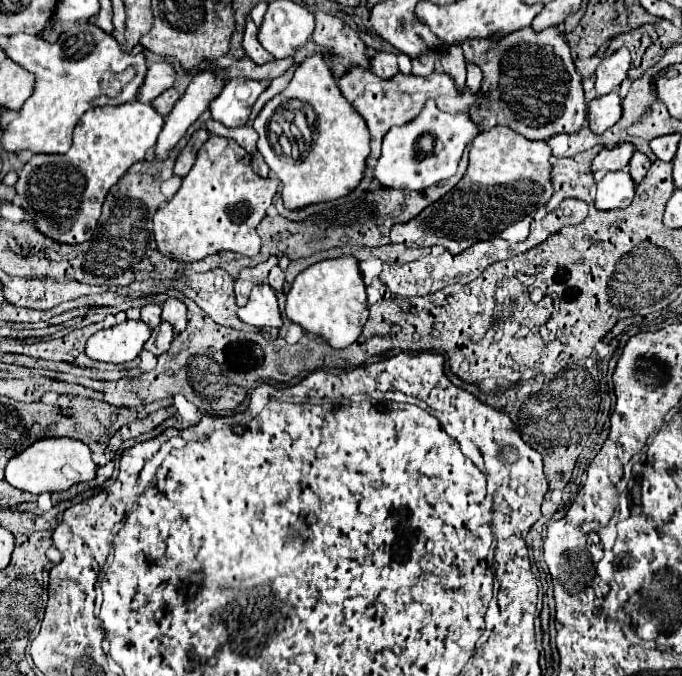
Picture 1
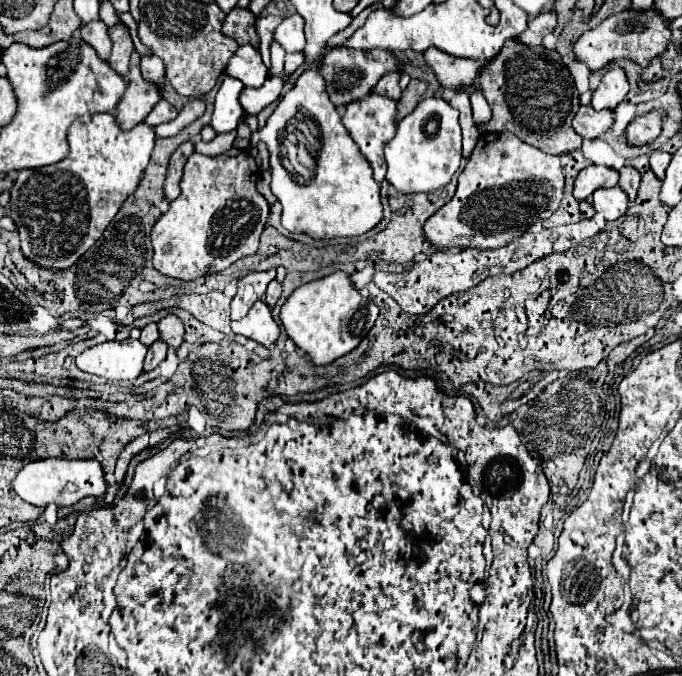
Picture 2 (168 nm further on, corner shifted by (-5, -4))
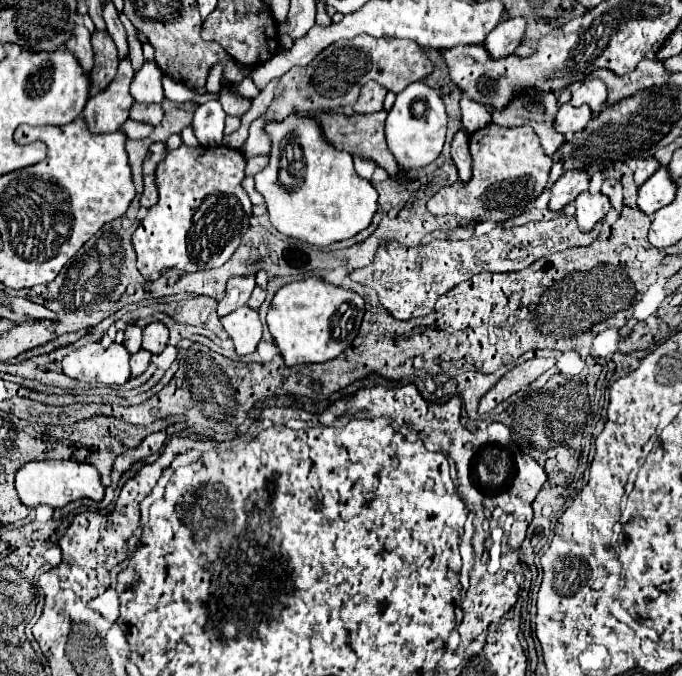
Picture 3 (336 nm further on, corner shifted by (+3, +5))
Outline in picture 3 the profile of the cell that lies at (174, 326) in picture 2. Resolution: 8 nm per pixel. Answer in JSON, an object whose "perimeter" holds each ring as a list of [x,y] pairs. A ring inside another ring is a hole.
{"perimeter":[[[154,321],[144,327],[142,349],[148,349],[150,353],[162,353],[166,345],[168,345],[168,327],[162,321]]]}

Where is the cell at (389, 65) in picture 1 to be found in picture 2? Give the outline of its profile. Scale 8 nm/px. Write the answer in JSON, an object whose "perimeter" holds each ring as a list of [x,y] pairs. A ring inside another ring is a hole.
{"perimeter":[[[386,74],[386,78],[382,78],[382,82],[378,82],[378,86],[372,92],[378,96],[396,100],[396,98],[400,98],[400,92],[402,92],[398,86],[398,80],[400,80],[400,74]]]}

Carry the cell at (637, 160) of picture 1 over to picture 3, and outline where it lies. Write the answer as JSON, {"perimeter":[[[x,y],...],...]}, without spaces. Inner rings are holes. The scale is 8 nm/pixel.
{"perimeter":[[[606,179],[602,185],[602,193],[610,197],[610,203],[616,211],[622,209],[622,183],[618,179]]]}

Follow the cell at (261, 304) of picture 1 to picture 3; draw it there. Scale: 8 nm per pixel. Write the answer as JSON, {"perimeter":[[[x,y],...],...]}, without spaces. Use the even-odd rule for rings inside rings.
{"perimeter":[[[244,305],[234,313],[222,317],[220,321],[222,327],[228,331],[228,335],[232,337],[238,355],[248,355],[256,351],[256,345],[262,339],[262,323],[258,311]]]}

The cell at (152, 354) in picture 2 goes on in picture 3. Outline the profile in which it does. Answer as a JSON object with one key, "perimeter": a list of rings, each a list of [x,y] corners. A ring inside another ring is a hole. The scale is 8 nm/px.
{"perimeter":[[[140,349],[138,353],[134,353],[132,355],[132,359],[130,359],[130,367],[132,367],[132,377],[136,377],[136,375],[142,375],[144,371],[146,371],[146,367],[148,367],[148,363],[150,363],[150,353],[146,353],[144,349]]]}

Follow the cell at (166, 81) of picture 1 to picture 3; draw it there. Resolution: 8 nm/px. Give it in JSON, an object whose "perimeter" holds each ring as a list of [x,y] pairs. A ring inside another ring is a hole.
{"perimeter":[[[126,55],[120,61],[118,73],[114,81],[106,87],[106,91],[96,93],[86,103],[82,117],[96,133],[112,133],[126,123],[130,117],[130,105],[134,103],[134,97],[130,95],[130,81],[132,81],[134,69],[130,63],[130,55]]]}

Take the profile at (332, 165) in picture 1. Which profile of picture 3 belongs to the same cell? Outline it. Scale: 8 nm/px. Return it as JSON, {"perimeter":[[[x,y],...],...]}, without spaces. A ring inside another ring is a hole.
{"perimeter":[[[294,111],[284,121],[268,119],[264,131],[272,141],[270,163],[254,179],[256,189],[266,199],[270,223],[280,233],[316,247],[326,247],[334,241],[354,237],[370,225],[372,215],[378,209],[376,189],[354,171],[352,155],[348,151],[338,151],[326,141],[322,127],[312,115],[300,115]],[[292,141],[302,147],[304,165],[300,165],[300,169],[286,169],[286,151]]]}

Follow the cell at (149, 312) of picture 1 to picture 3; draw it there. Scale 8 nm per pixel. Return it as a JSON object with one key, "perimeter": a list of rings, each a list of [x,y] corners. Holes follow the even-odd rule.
{"perimeter":[[[130,325],[124,331],[124,345],[130,353],[136,353],[142,345],[142,327],[140,325]]]}

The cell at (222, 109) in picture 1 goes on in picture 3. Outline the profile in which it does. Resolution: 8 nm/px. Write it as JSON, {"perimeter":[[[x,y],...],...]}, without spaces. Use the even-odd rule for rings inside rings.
{"perimeter":[[[218,99],[198,105],[192,125],[202,147],[218,147],[222,143],[224,119],[226,119],[226,113]]]}

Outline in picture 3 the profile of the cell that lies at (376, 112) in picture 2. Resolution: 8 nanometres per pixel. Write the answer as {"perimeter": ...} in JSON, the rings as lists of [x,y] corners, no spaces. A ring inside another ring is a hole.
{"perimeter":[[[354,157],[354,165],[356,165],[356,173],[360,175],[360,177],[364,177],[364,179],[370,179],[370,175],[372,175],[372,171],[374,171],[374,161],[370,161],[370,159],[364,159],[364,157]]]}

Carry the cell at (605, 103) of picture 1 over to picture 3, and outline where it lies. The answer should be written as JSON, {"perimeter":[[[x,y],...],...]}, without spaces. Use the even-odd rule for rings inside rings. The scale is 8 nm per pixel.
{"perimeter":[[[564,103],[556,115],[556,123],[554,127],[560,131],[560,133],[568,133],[568,131],[582,131],[586,129],[586,125],[594,119],[592,111],[586,109],[586,105],[582,107],[574,107],[570,103]]]}

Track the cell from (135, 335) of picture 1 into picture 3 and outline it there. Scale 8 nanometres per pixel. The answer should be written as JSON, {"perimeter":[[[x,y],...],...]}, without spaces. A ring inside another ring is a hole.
{"perimeter":[[[86,343],[62,361],[64,373],[78,381],[122,385],[130,379],[130,353],[124,343]]]}

